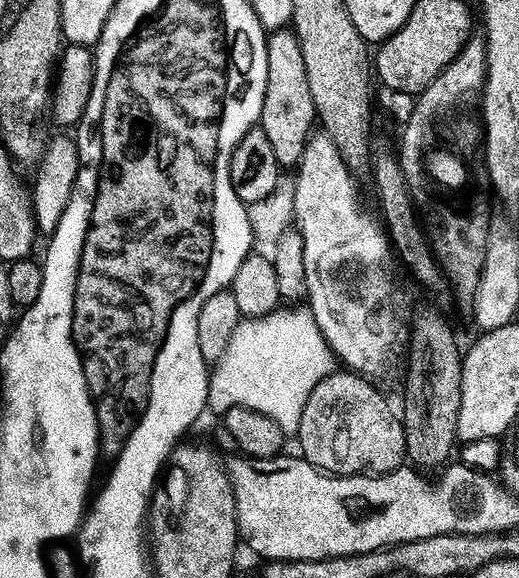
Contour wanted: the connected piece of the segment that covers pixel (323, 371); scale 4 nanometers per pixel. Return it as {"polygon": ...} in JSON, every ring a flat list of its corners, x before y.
{"polygon":[[277,308,271,314,245,317,236,325,226,344,226,352,222,352,208,376,208,406,211,409,223,412,235,406,245,406,270,416,270,420,274,420,274,424,278,424,286,436,295,435,302,420,302,408,314,384,318,384,334,370,332,349,326,344,318,324,307,309,296,309,300,308]]}

